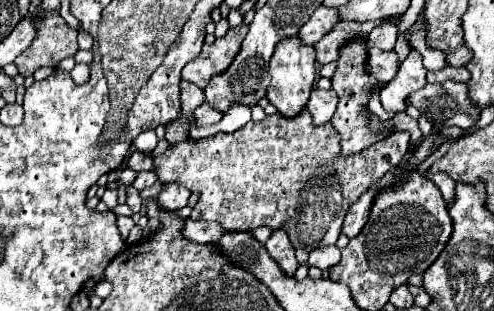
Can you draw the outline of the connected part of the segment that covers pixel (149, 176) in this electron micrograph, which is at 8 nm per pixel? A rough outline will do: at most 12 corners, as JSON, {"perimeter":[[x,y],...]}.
{"perimeter":[[154,171],[137,173],[133,186],[140,192],[151,187],[158,176]]}

